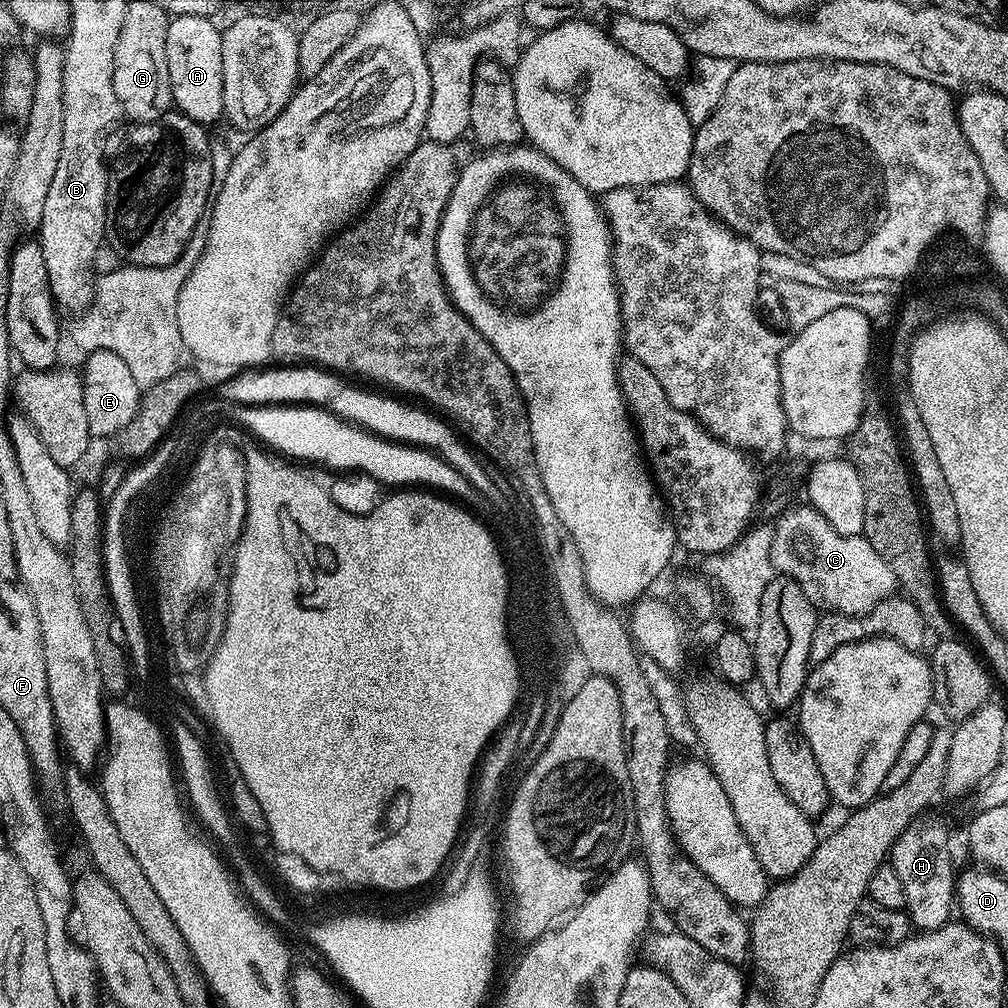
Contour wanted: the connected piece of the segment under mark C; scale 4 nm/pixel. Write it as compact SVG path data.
M800 507L789 508L775 521L772 566L779 575L798 582L802 594L810 598L815 608L861 616L897 591L894 570L890 570L867 538L838 534L817 508Z

